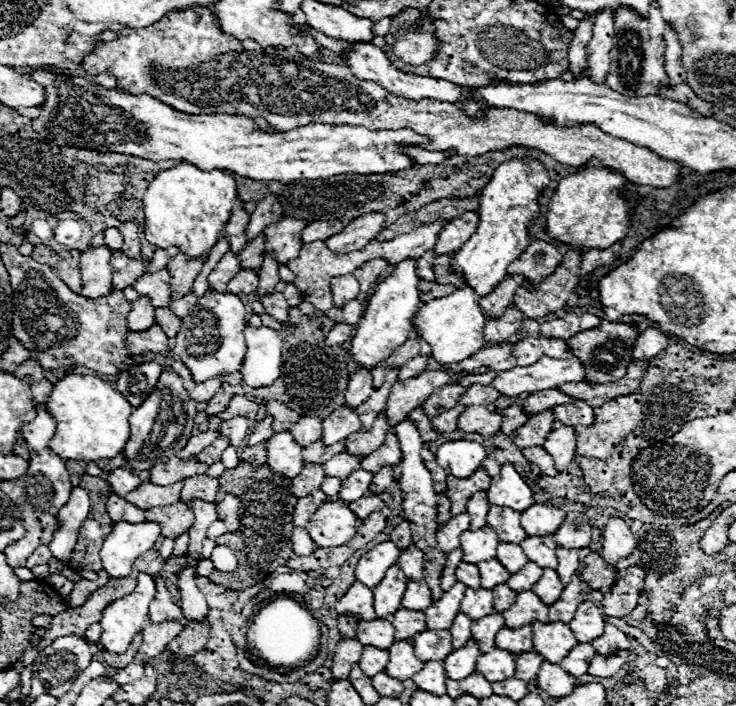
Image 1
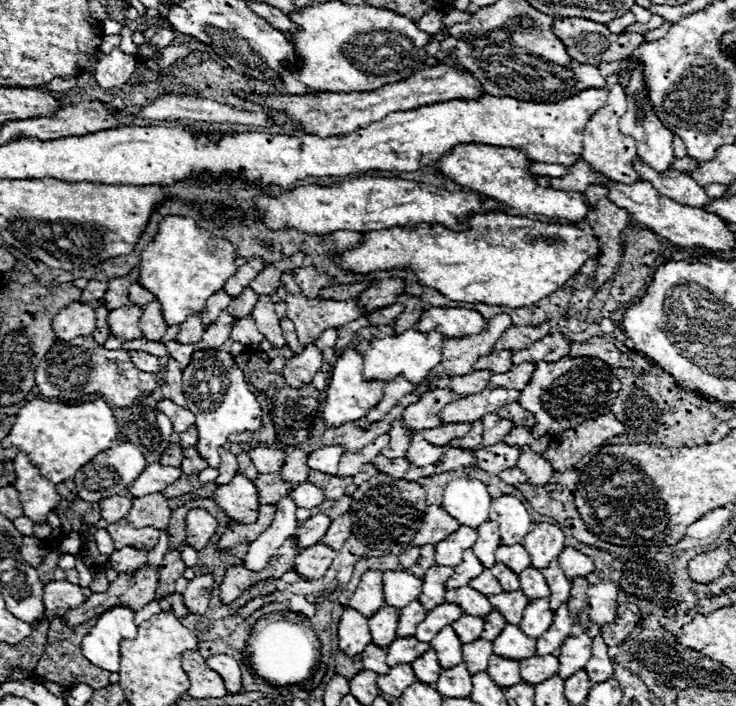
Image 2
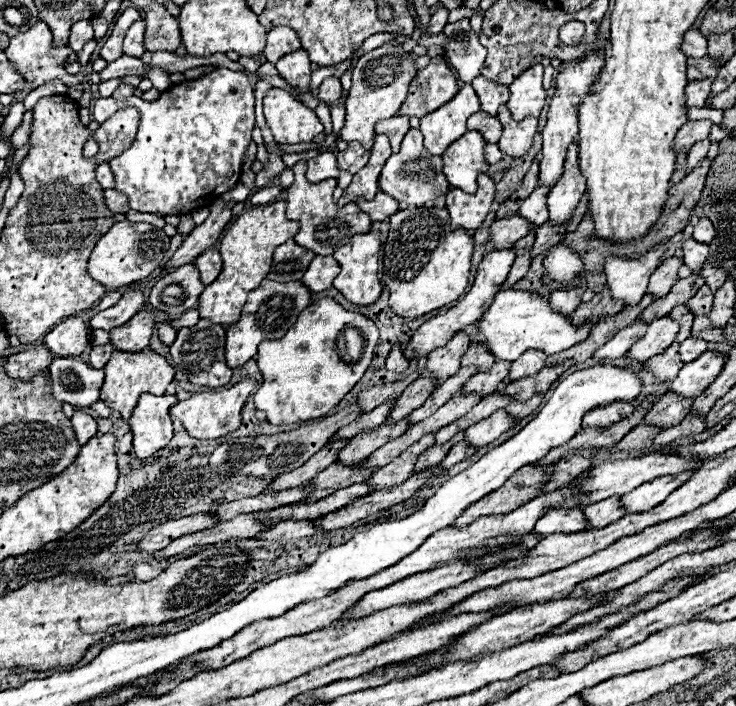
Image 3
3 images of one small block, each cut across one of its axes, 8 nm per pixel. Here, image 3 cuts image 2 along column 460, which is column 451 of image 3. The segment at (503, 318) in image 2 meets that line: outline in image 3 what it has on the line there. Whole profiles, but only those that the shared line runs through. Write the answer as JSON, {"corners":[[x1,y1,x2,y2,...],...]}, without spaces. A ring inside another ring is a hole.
{"corners":[[460,330,454,334,454,338,448,340,446,346,436,348,434,352,428,354,426,372,434,374,436,384,442,384,442,380,450,378,454,372,460,370,460,360,468,350,468,346,470,346,470,336,464,330]]}

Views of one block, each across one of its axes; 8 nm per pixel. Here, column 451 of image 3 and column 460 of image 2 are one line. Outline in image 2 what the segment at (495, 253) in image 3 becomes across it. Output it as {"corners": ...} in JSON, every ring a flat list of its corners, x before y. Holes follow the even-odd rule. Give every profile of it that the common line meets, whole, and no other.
{"corners":[[428,308,418,320,416,328,420,328,420,332,428,332,436,328,436,332,440,332,446,338,460,338,460,336,472,336,476,332,482,332,486,324,480,312,476,310]]}

